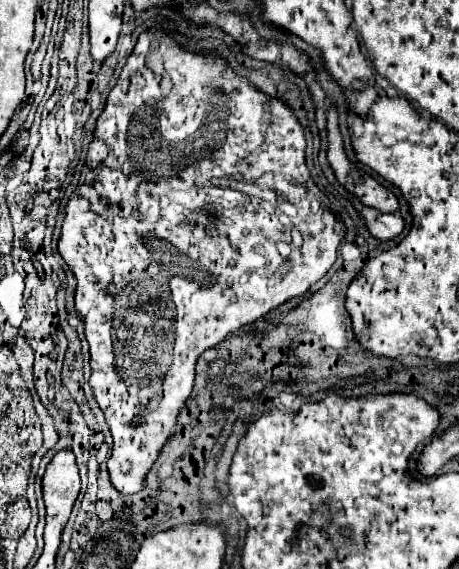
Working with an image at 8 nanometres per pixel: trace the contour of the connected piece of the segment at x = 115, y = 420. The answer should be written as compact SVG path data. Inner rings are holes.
M151 29L139 37L139 43L135 45L133 53L129 55L127 65L123 67L117 85L111 89L107 105L97 119L97 139L99 140L94 141L92 138L89 144L87 162L85 163L87 168L84 173L97 175L95 189L99 193L99 201L89 201L85 195L81 195L81 189L77 187L71 201L67 203L67 217L63 221L61 239L59 239L59 255L63 257L63 261L71 267L71 271L77 277L75 307L83 315L85 337L87 337L87 343L91 349L91 361L89 361L91 371L93 371L91 373L91 387L93 387L99 407L105 413L105 419L111 427L113 441L115 441L113 453L107 461L111 483L119 493L133 495L143 489L143 479L145 479L147 471L151 469L163 443L171 435L171 431L175 427L175 419L179 415L179 409L185 407L185 401L191 395L193 379L195 379L195 363L197 363L199 355L205 349L215 347L229 333L237 331L239 327L243 327L247 323L257 321L259 317L263 317L271 309L279 307L287 299L303 295L335 263L337 247L343 241L345 231L343 229L321 229L321 227L317 227L317 221L309 219L309 215L307 215L309 203L313 203L313 199L317 199L317 195L323 195L323 193L313 185L309 171L305 167L305 145L307 143L305 143L303 129L297 123L293 111L287 109L281 99L277 99L277 97L271 99L269 95L257 91L245 77L235 75L227 67L225 61L221 61L217 57L209 57L209 55L189 53L189 51L181 49L179 45L175 45L167 35L155 33L155 29ZM130 159L135 159L135 167L130 167ZM213 167L221 167L223 185L213 185L213 175L209 175L209 171L213 171ZM121 177L125 177L125 179L129 179L129 183L133 183L133 187L129 187L129 191L133 191L133 199L129 199L129 195L125 195L125 183L117 183ZM225 179L233 179L233 183L249 183L249 187L253 187L253 191L247 191L245 195L241 195L241 199L237 199L237 203L225 203L225 199L209 199L209 191L233 191L233 187L229 187L229 183L225 183ZM297 221L309 223L309 229L305 233L301 233L303 235L301 245L293 243L295 231L291 231L291 229L295 229Z

